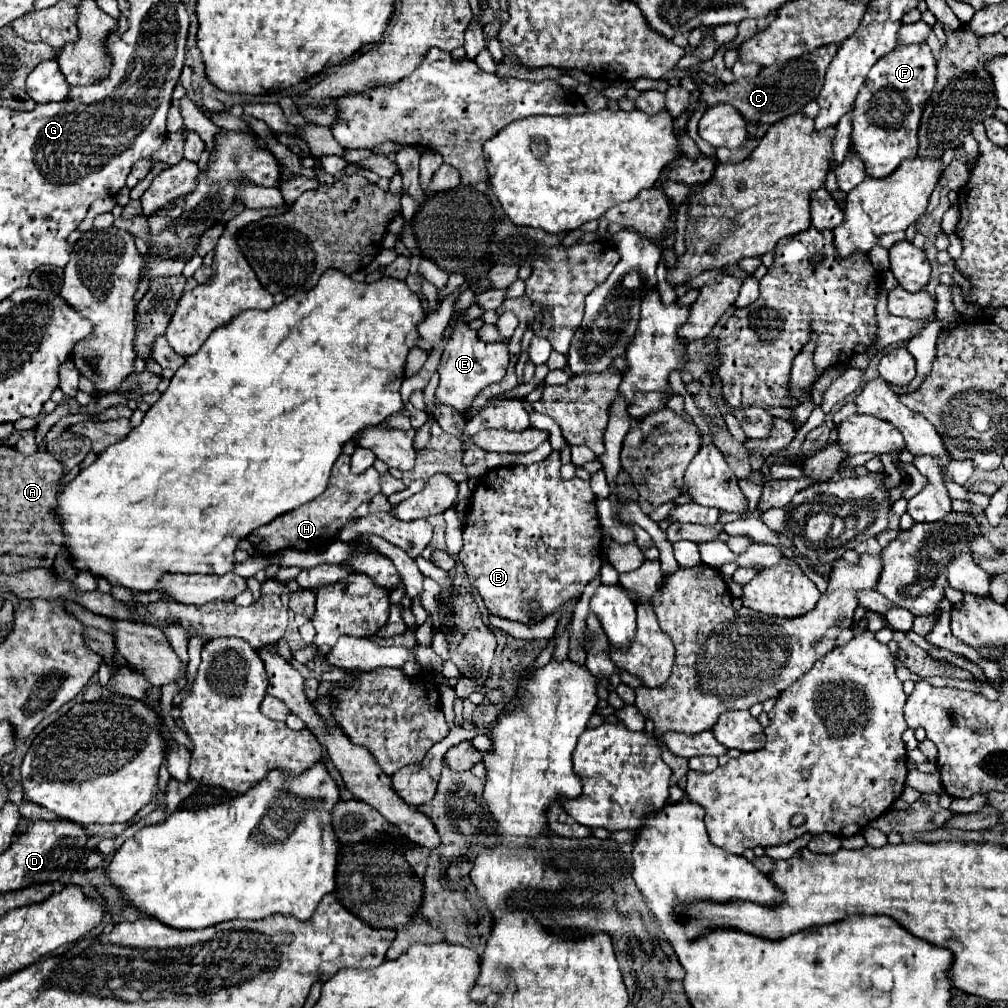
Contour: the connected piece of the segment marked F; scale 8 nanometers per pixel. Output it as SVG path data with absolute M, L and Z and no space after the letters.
M928 44L896 46L874 64L862 92L852 104L852 134L850 150L858 154L870 178L890 176L902 160L912 160L918 154L918 128L924 106L936 82L936 60Z

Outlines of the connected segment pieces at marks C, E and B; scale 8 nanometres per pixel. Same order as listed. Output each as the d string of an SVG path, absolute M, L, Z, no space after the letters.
M828 44L822 48L816 48L814 52L806 52L806 56L800 56L796 60L788 60L786 64L772 64L760 70L756 78L738 78L732 84L726 84L722 90L714 90L708 84L700 86L700 102L706 104L706 108L716 106L718 102L728 102L740 114L752 122L752 124L764 124L770 126L790 114L798 114L806 102L814 100L824 84L824 72L838 52L836 44Z
M460 318L454 324L454 332L450 340L446 342L438 372L440 372L440 384L436 390L436 398L444 404L454 406L458 412L466 412L472 406L472 400L480 394L482 388L500 382L506 376L510 362L508 344L502 342L482 342L476 336L476 330L472 330L466 322Z
M552 450L546 460L530 466L492 468L478 478L468 500L468 516L462 528L464 544L458 558L466 568L470 584L478 590L494 616L534 626L570 598L582 596L586 584L602 566L604 534L596 512L596 496L588 480L576 476L562 480L560 466L560 452Z

